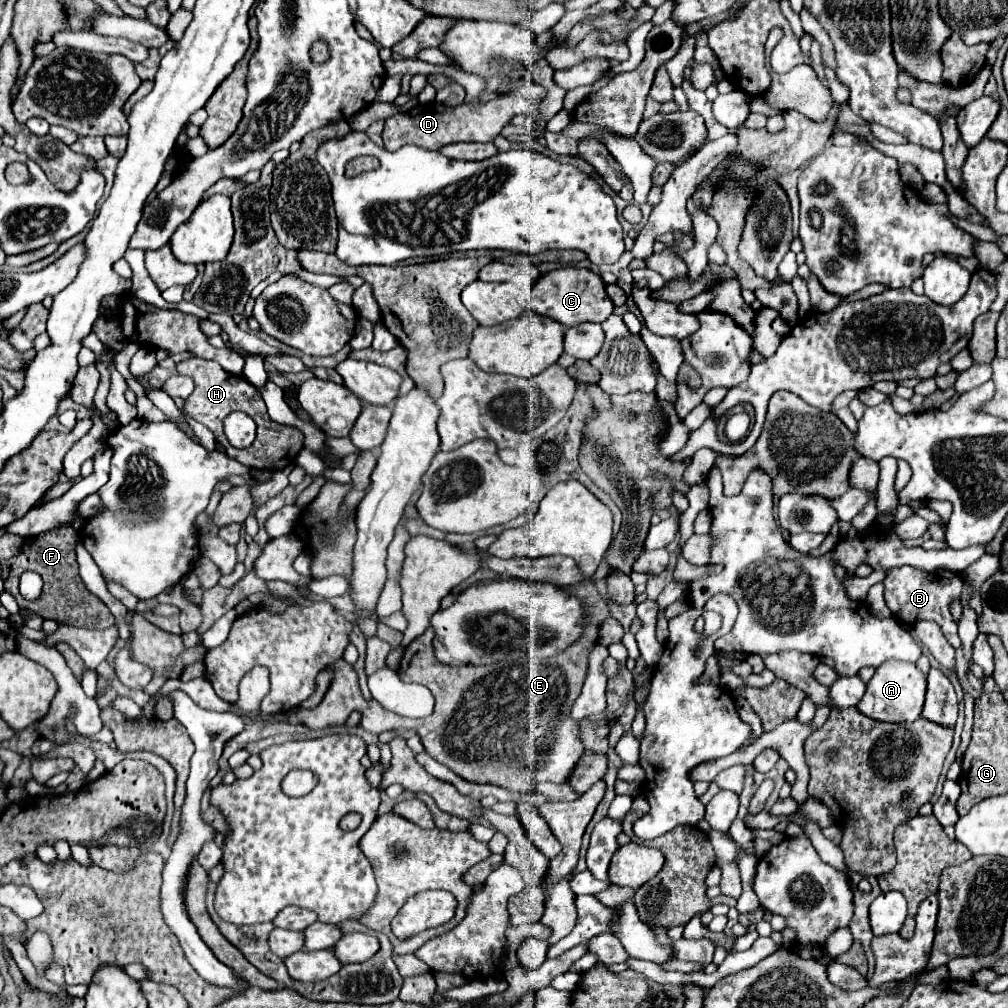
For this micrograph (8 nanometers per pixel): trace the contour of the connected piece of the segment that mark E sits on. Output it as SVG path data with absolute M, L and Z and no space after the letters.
M580 581L562 589L570 595L574 593L584 603L584 633L566 651L542 663L454 667L436 659L432 627L416 637L404 649L398 675L402 681L420 683L432 691L436 705L430 717L416 721L408 717L394 717L392 711L384 709L374 699L366 701L360 693L356 673L348 671L348 663L344 659L338 659L332 663L332 681L322 703L314 709L290 711L286 721L290 725L322 729L332 723L344 723L348 715L358 709L362 713L362 727L370 733L380 735L388 729L416 729L426 753L466 781L496 783L510 791L530 791L538 781L564 783L584 751L576 733L576 721L570 719L570 709L582 691L588 671L588 649L598 639L598 625L606 619L608 607L592 581Z

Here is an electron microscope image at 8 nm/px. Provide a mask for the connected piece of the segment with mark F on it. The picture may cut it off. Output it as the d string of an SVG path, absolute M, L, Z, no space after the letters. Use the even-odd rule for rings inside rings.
M56 527L52 531L40 533L38 537L30 539L22 551L10 559L2 561L2 579L4 579L4 591L16 597L18 605L22 609L30 609L38 613L42 619L54 619L58 623L66 623L72 627L82 627L82 629L106 629L112 625L116 619L100 601L96 595L88 593L82 579L78 577L78 563L76 563L76 529L74 527ZM24 571L36 571L42 581L44 589L42 595L36 601L26 601L18 593L18 579Z

